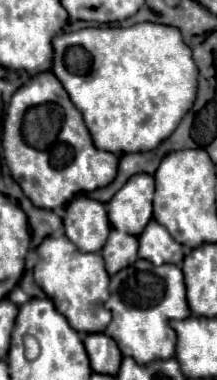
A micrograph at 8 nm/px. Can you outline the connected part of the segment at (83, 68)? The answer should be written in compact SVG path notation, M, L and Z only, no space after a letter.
M141 22L129 28L83 28L53 38L53 74L67 90L71 102L81 110L85 124L99 150L113 154L149 152L171 136L183 114L195 102L199 70L191 58L191 48L173 26Z

